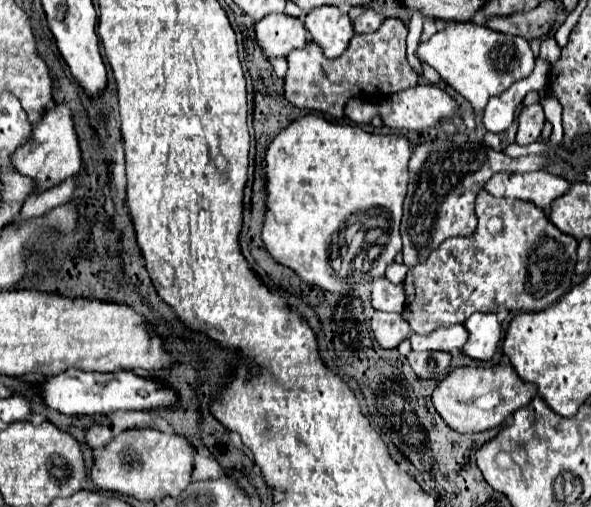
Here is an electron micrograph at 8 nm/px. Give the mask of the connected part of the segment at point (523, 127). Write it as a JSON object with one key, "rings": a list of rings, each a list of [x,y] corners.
{"rings":[[[536,103],[536,105],[524,107],[522,113],[520,113],[518,123],[520,123],[520,125],[518,125],[516,143],[518,143],[518,145],[530,145],[530,143],[534,143],[534,141],[540,137],[540,131],[542,131],[542,125],[544,125],[542,105]]]}

